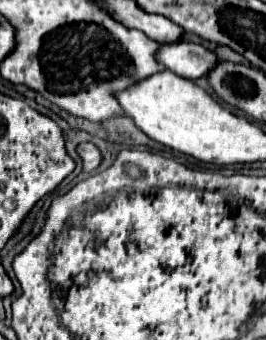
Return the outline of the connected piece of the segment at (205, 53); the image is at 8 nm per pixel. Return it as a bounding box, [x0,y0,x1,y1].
[158,43,218,79]

